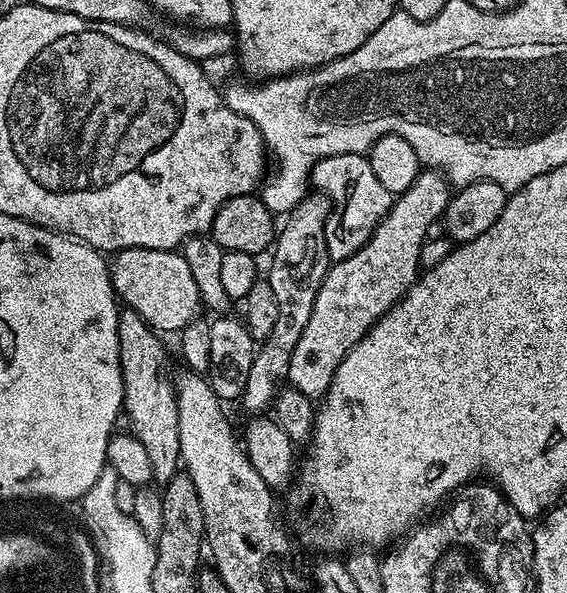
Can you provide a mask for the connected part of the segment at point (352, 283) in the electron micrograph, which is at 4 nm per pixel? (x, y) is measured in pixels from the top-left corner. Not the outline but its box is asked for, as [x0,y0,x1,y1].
[288,168,452,399]

